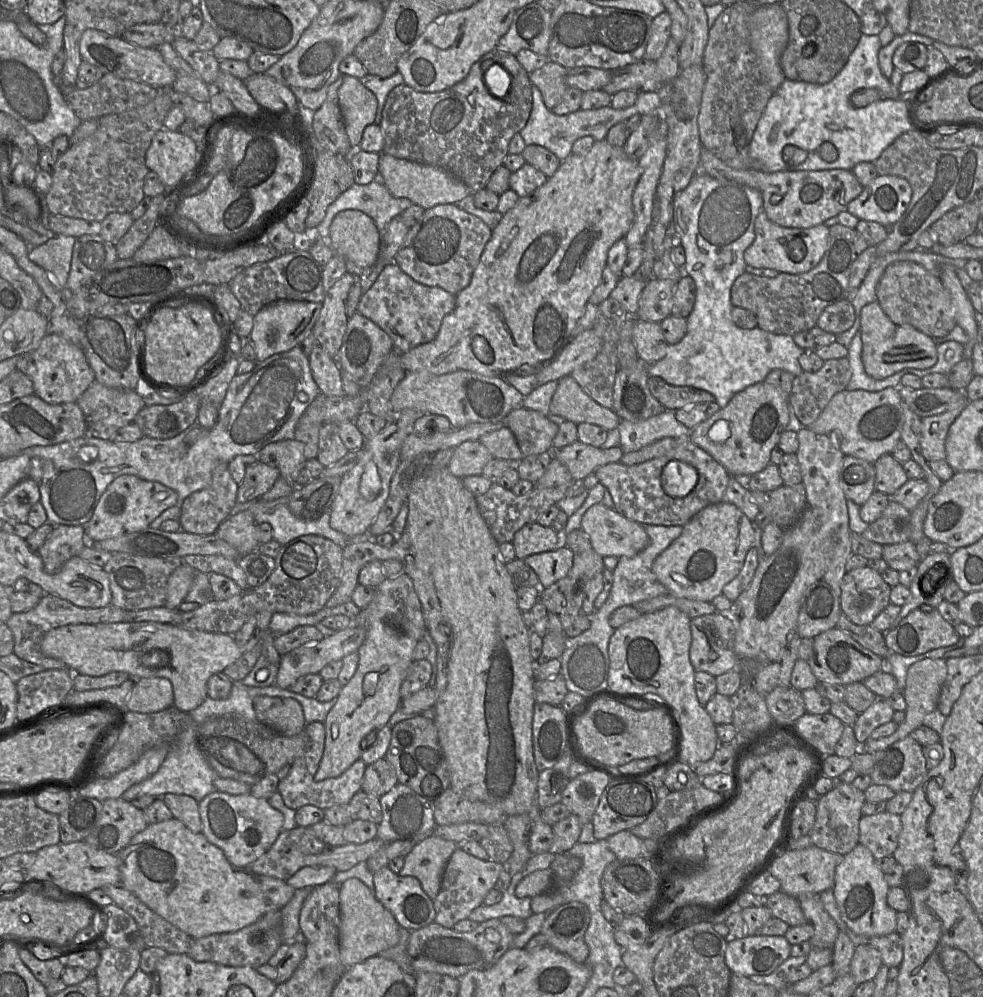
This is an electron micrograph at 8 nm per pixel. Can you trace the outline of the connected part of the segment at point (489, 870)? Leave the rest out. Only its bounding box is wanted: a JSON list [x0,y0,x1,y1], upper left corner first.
[433,847,503,928]

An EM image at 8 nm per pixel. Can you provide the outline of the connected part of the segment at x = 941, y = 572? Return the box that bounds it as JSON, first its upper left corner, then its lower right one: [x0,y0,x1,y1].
[890,552,953,629]

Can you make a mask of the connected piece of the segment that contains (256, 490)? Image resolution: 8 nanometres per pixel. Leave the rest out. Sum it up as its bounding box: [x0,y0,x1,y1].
[236,461,280,504]

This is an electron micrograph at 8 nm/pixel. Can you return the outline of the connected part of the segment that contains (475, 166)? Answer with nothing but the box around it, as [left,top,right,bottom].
[382,48,533,193]

